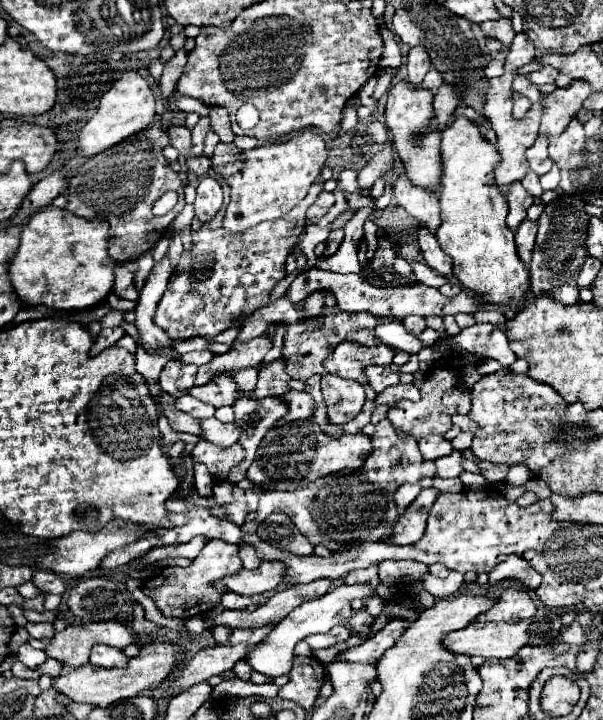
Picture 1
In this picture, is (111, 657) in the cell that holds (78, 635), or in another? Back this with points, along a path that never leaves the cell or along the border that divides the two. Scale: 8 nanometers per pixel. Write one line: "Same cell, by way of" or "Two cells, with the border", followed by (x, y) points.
Two cells, with the border (89, 663), (91, 649), (95, 645), (105, 644), (106, 646), (112, 646), (112, 648), (118, 648), (118, 650), (123, 650)

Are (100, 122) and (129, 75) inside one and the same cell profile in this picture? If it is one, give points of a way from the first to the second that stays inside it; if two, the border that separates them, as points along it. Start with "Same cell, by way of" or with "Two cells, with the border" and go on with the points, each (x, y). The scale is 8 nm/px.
Same cell, by way of (123, 109)

